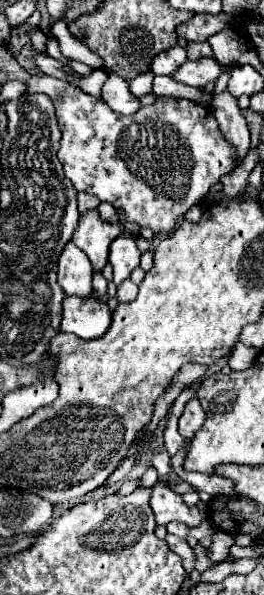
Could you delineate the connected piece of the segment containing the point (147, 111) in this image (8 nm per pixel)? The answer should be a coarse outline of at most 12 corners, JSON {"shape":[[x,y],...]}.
{"shape":[[31,75],[77,191],[169,235],[237,167],[211,109]]}

